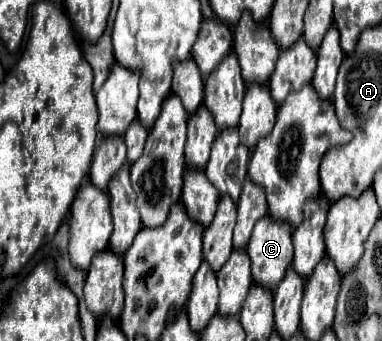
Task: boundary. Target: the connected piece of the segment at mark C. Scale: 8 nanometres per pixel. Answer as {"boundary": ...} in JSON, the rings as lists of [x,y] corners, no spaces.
{"boundary":[[[264,216],[254,228],[246,252],[252,260],[254,284],[274,290],[292,264],[292,232]]]}

